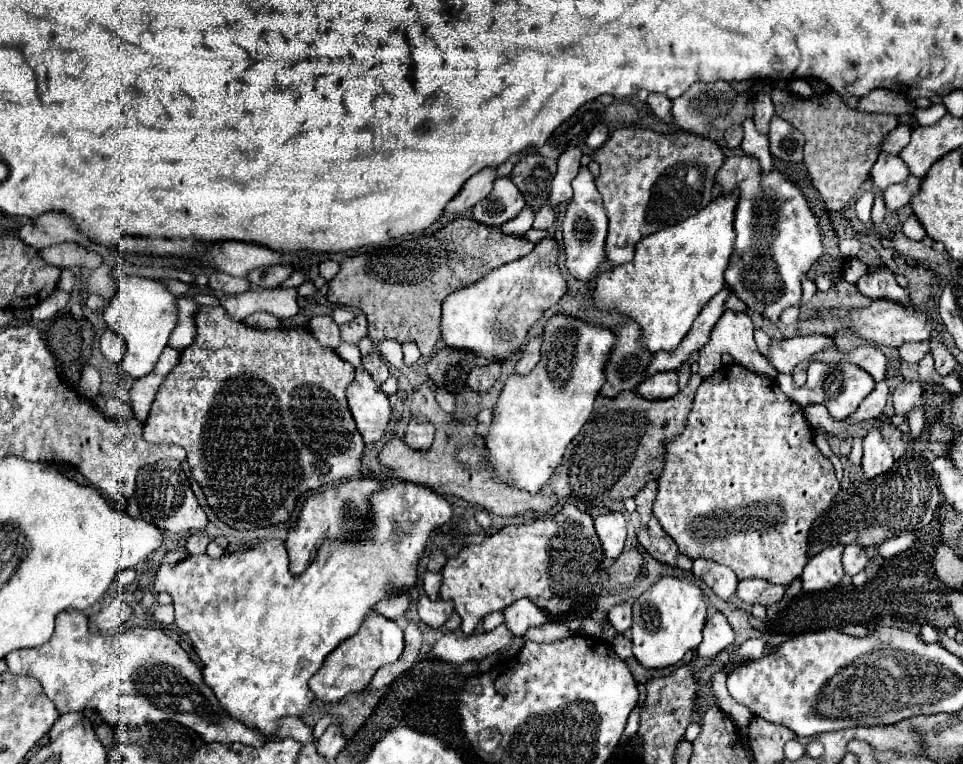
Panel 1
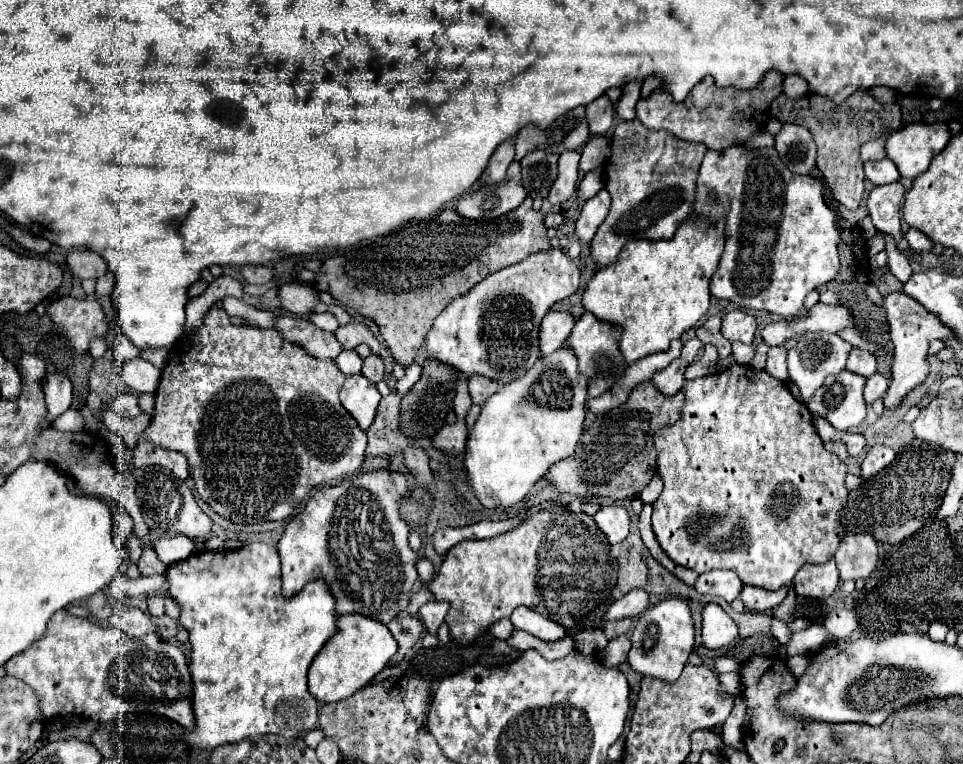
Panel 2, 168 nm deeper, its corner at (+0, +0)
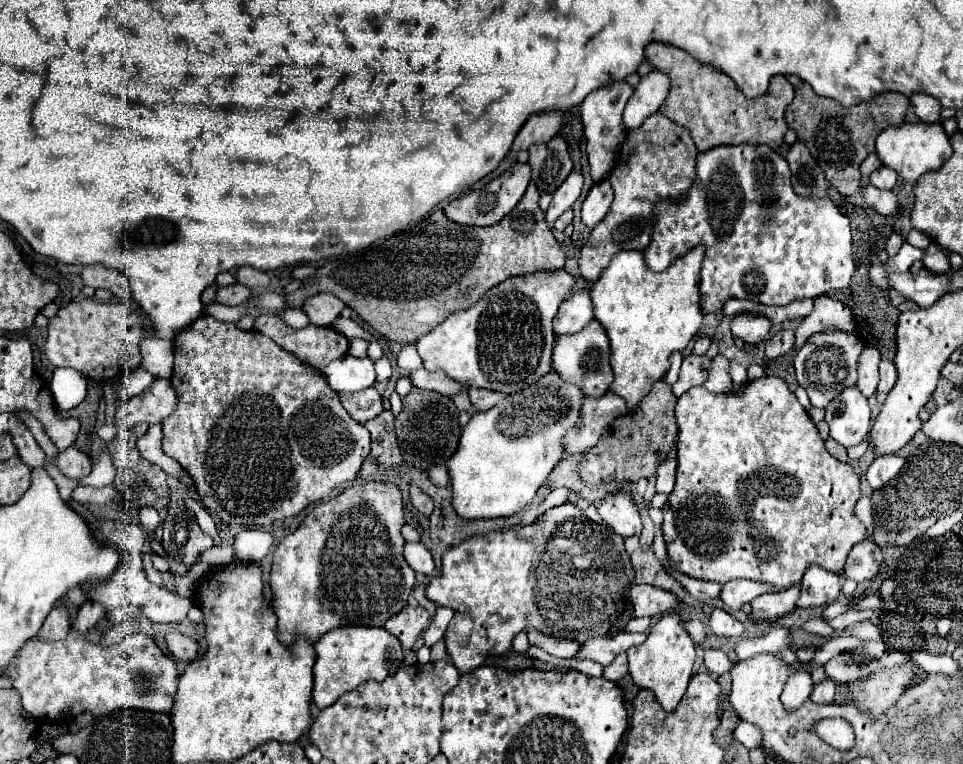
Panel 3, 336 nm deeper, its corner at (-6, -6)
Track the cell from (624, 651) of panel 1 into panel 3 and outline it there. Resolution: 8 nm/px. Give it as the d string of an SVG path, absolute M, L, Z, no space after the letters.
M622 652L622 654L618 654L618 656L614 658L612 664L608 664L608 666L604 668L604 678L616 682L616 680L620 680L626 672L628 672L628 660L626 660L626 654Z

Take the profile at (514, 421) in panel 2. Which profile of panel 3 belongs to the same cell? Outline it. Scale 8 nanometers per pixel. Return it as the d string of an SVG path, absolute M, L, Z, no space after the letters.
M552 370L534 386L518 394L506 396L492 410L478 412L476 416L472 416L470 424L462 430L458 450L446 462L450 474L454 512L462 518L498 518L498 516L512 516L522 506L526 506L534 498L536 490L544 484L550 470L560 460L562 452L558 442L572 426L576 426L582 402L584 402L582 390L574 384L564 384L564 380Z

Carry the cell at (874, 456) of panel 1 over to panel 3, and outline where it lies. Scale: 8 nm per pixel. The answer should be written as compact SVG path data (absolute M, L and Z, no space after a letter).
M888 454L888 456L878 456L868 472L866 472L866 478L868 478L868 484L872 486L872 490L878 490L882 486L886 486L898 472L900 468L904 466L904 458L898 456L898 454Z

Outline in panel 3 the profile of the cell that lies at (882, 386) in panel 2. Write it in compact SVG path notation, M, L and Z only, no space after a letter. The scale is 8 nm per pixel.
M884 358L884 360L880 362L880 384L878 384L878 392L888 392L888 390L892 390L892 386L896 384L896 378L898 378L898 374L896 374L894 362Z

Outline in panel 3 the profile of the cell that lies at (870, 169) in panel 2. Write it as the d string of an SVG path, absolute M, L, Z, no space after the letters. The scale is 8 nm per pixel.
M882 166L880 170L870 174L870 182L876 188L882 188L882 190L892 190L894 184L896 184L896 178L898 178L898 174L892 168L888 168L888 166Z

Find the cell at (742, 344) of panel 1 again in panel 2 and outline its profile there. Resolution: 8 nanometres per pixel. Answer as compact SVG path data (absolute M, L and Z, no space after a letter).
M732 310L722 318L722 336L728 342L752 344L756 332L756 318L744 310Z

